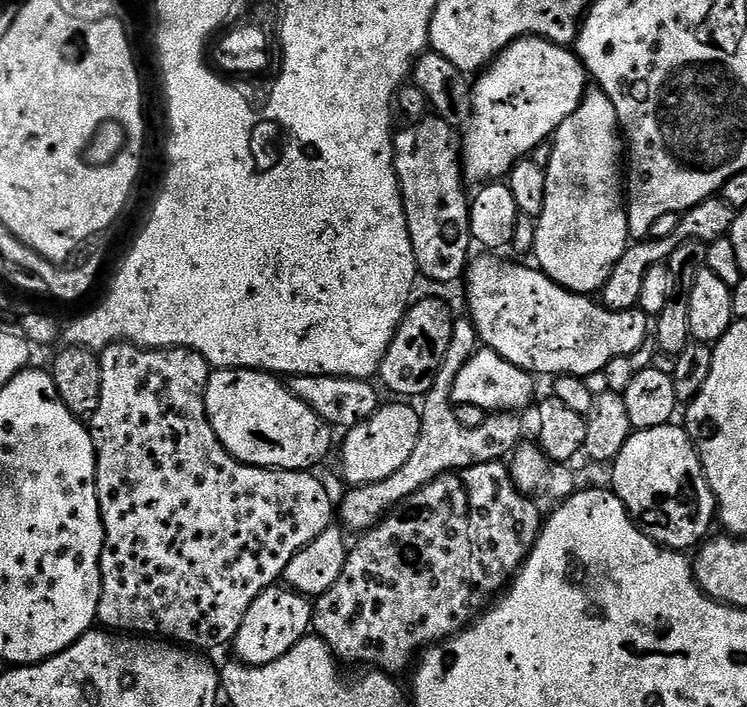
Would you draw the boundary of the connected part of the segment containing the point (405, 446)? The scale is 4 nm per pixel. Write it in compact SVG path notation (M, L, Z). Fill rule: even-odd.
M385 403L368 420L347 429L345 436L348 437L340 448L340 468L348 486L382 482L410 462L410 454L414 454L420 437L420 414L408 405L411 403L392 403L396 404Z

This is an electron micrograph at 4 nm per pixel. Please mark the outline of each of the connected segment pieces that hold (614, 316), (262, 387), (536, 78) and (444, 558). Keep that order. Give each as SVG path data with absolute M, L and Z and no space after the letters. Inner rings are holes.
M480 254L480 256L471 261L466 269L466 281L468 280L468 308L470 319L476 327L476 335L479 343L485 349L494 351L499 354L506 362L512 363L514 366L521 368L537 377L548 376L547 378L555 378L557 376L578 376L581 378L592 378L592 375L603 373L604 367L610 362L614 362L614 358L622 358L623 356L632 357L643 344L649 343L650 340L650 317L644 312L641 312L639 307L631 308L630 310L622 310L621 312L611 312L609 308L604 307L603 303L597 302L596 304L591 295L581 294L578 292L571 292L562 286L555 284L550 277L544 272L541 272L539 267L531 266L527 268L527 263L516 262L520 264L511 264L508 260L499 260L499 255L496 254Z
M221 368L213 371L208 377L208 385L206 386L206 394L204 395L204 405L206 406L206 414L210 426L214 430L214 434L218 438L218 442L222 442L222 446L235 460L241 460L243 464L252 464L255 468L275 468L277 472L307 472L315 469L315 464L320 464L328 456L328 451L332 448L332 434L334 428L327 424L322 417L319 417L314 410L302 402L301 398L291 393L287 383L279 375L262 372L259 368Z
M525 36L522 40L514 41L510 47L500 53L487 68L479 73L478 79L475 81L472 90L472 115L467 121L468 133L462 136L462 171L465 181L480 180L479 182L500 182L507 177L514 165L519 160L531 157L538 145L551 141L555 137L557 130L562 126L562 122L566 118L570 118L570 114L574 114L574 110L578 110L578 106L584 101L584 93L589 91L590 77L584 68L584 64L580 61L575 51L569 50L562 44L551 44L548 40L541 40L539 36Z
M497 462L494 464L479 464L478 466L470 466L469 468L461 468L458 472L449 472L443 476L439 476L434 482L427 484L422 490L418 490L408 500L403 500L401 504L396 505L391 512L385 515L384 519L376 525L375 528L368 529L367 532L363 533L359 537L360 545L353 547L348 553L348 561L346 566L342 570L342 574L338 578L338 582L334 582L334 586L330 586L330 590L326 590L326 594L315 597L314 607L312 610L312 626L311 631L322 638L322 642L326 642L326 646L330 646L330 650L336 655L337 661L343 662L345 665L348 664L364 664L360 666L367 666L372 670L379 670L387 674L397 674L396 672L404 672L413 667L414 661L423 653L425 650L439 646L444 641L450 639L451 636L456 636L458 633L464 631L465 628L469 627L507 589L508 585L512 583L513 576L520 571L520 567L524 565L524 559L529 556L532 552L532 548L536 545L536 540L540 536L540 529L542 527L542 515L536 509L535 499L529 498L525 493L521 492L516 484L512 481L509 469L505 467L503 463Z

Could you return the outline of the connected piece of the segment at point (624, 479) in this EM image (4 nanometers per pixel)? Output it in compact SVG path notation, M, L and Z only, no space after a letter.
M673 422L654 426L654 430L633 431L615 460L611 462L610 469L611 491L624 503L624 508L636 521L637 526L657 544L663 544L664 547L673 550L689 550L688 548L692 547L695 549L709 535L707 532L712 528L712 520L714 524L718 516L716 499L710 490L710 482L702 470L700 456L696 453L694 442L688 436L687 428Z

